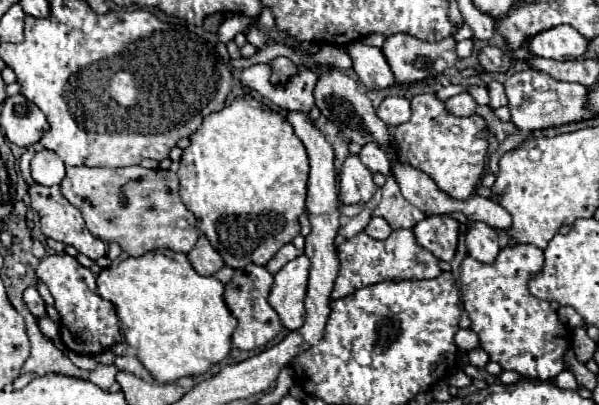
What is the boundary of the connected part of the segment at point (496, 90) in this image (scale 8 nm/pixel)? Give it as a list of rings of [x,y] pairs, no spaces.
[[[482,74],[482,80],[484,80],[484,84],[486,84],[486,88],[488,88],[488,92],[490,92],[490,106],[492,108],[500,108],[500,106],[506,106],[506,94],[504,94],[504,86],[498,82],[498,80],[494,80],[490,74]]]

